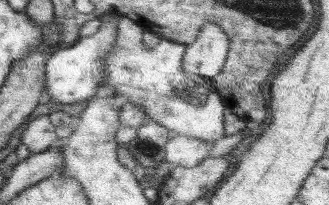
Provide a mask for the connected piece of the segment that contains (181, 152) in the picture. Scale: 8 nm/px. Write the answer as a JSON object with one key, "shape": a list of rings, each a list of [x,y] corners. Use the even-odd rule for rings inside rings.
{"shape":[[[176,134],[166,143],[166,161],[173,166],[195,167],[208,158],[212,143],[201,138]]]}

